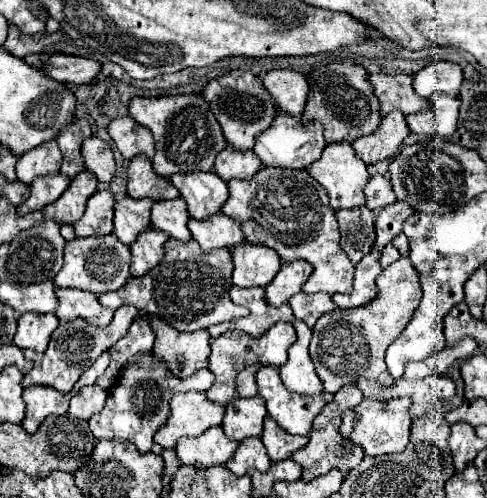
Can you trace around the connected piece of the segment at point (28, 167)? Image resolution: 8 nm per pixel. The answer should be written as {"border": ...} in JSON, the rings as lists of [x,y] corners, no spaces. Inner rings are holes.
{"border":[[[56,139],[44,141],[36,149],[30,149],[28,153],[20,155],[20,159],[16,163],[18,179],[24,181],[24,183],[32,183],[40,175],[58,173],[60,161],[62,161],[62,153],[58,149]]]}

